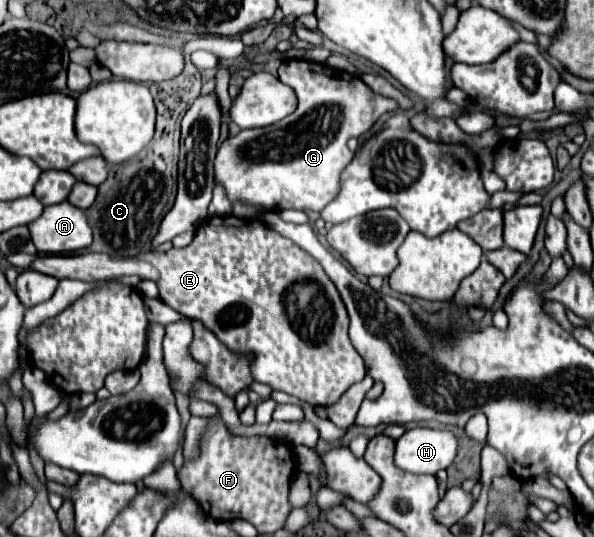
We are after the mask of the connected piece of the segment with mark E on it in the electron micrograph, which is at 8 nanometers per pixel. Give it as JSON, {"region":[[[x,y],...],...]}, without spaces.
{"region":[[[233,214],[211,216],[199,226],[195,240],[185,248],[171,248],[167,252],[141,252],[137,256],[109,256],[97,252],[39,256],[31,268],[57,280],[71,278],[81,282],[95,282],[121,276],[139,276],[153,280],[163,302],[169,304],[173,310],[191,320],[205,322],[205,326],[213,330],[217,338],[221,338],[221,342],[229,346],[229,350],[239,354],[255,354],[255,360],[251,364],[253,380],[269,384],[273,390],[297,396],[311,406],[335,404],[349,386],[365,378],[363,358],[353,348],[347,336],[349,316],[335,284],[329,280],[321,264],[311,254],[301,250],[295,242],[289,242],[289,238],[277,234],[275,230],[269,230],[269,226],[265,226],[261,220],[243,220]]]}

